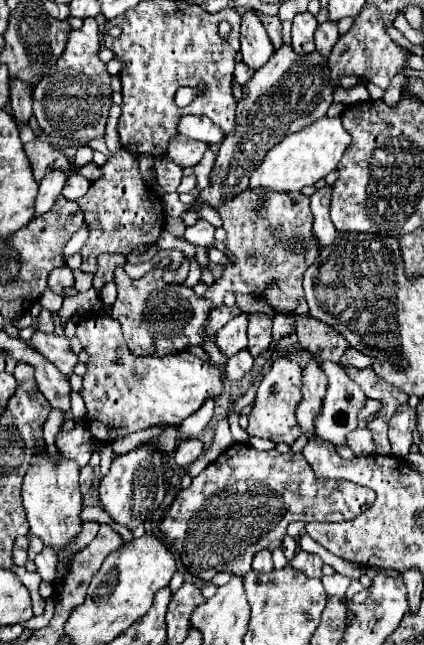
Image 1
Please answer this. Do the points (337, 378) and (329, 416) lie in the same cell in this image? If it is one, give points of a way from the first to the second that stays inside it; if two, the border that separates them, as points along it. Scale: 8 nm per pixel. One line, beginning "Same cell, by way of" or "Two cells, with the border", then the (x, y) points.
Same cell, by way of (331, 397)

